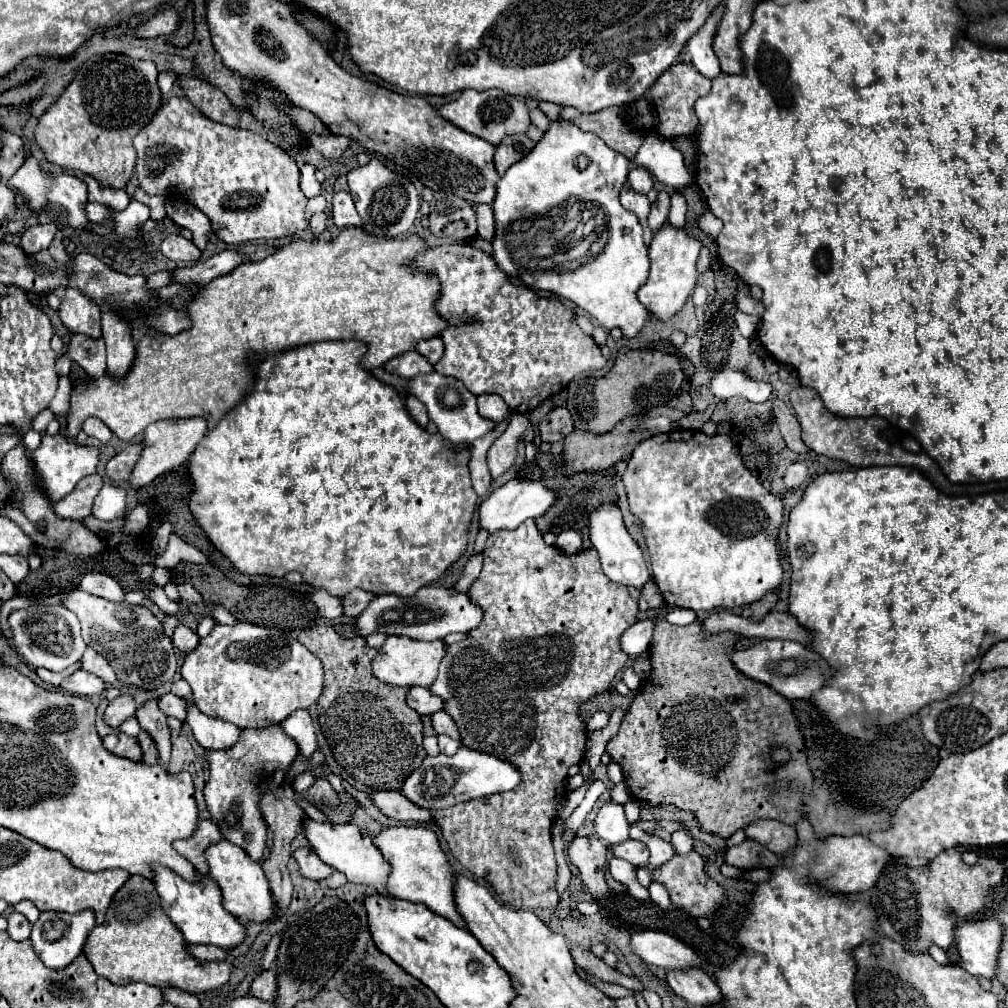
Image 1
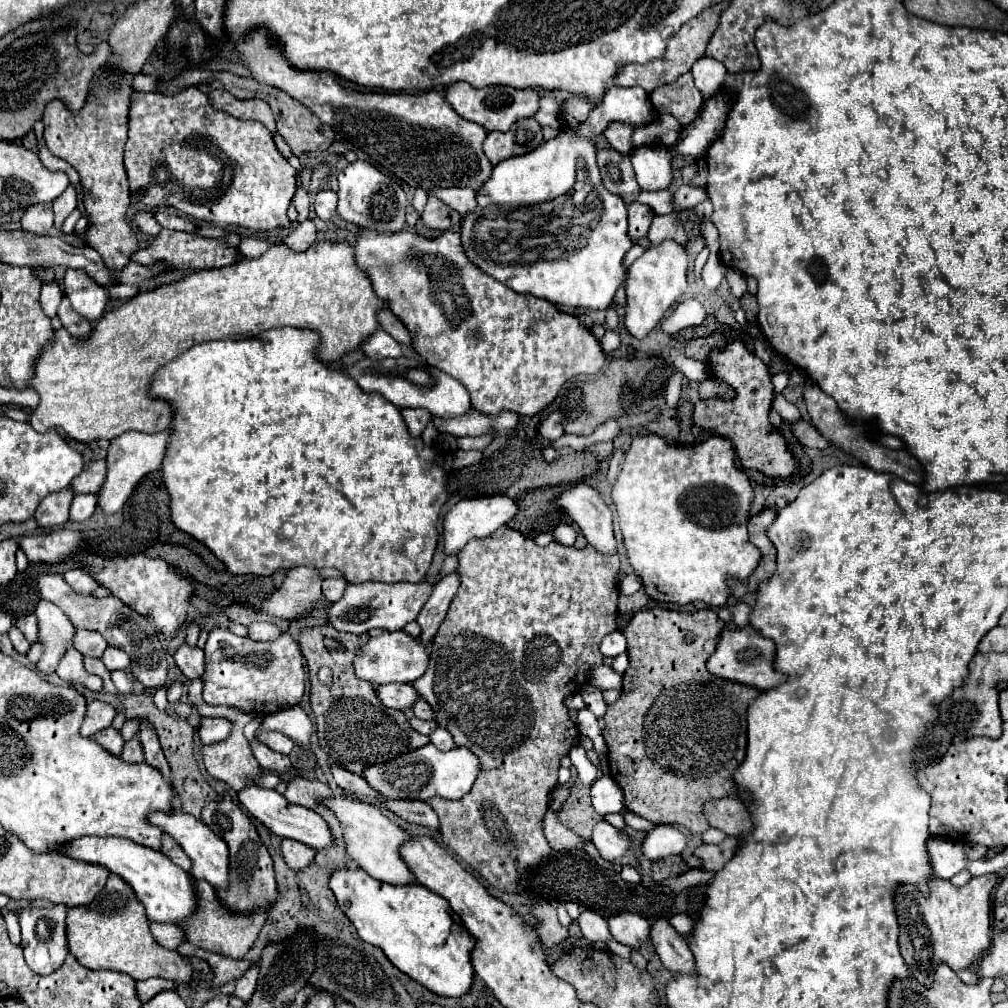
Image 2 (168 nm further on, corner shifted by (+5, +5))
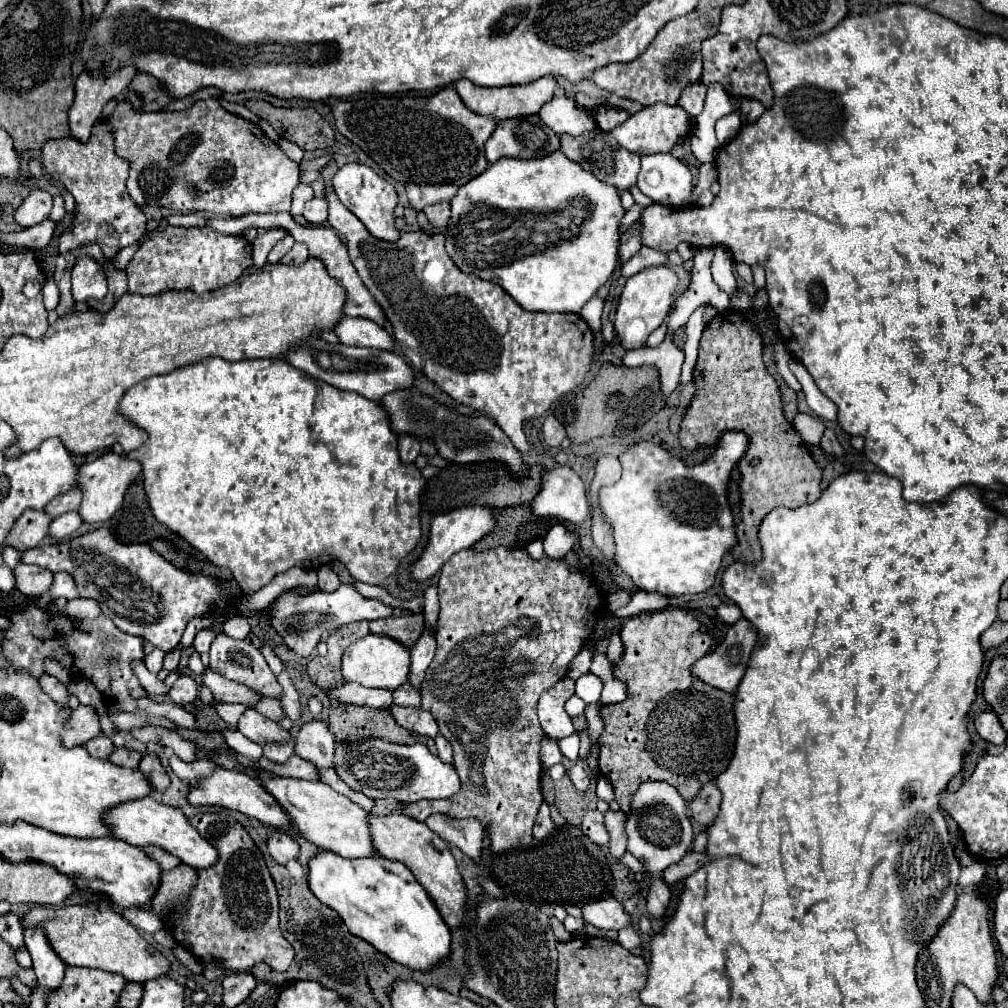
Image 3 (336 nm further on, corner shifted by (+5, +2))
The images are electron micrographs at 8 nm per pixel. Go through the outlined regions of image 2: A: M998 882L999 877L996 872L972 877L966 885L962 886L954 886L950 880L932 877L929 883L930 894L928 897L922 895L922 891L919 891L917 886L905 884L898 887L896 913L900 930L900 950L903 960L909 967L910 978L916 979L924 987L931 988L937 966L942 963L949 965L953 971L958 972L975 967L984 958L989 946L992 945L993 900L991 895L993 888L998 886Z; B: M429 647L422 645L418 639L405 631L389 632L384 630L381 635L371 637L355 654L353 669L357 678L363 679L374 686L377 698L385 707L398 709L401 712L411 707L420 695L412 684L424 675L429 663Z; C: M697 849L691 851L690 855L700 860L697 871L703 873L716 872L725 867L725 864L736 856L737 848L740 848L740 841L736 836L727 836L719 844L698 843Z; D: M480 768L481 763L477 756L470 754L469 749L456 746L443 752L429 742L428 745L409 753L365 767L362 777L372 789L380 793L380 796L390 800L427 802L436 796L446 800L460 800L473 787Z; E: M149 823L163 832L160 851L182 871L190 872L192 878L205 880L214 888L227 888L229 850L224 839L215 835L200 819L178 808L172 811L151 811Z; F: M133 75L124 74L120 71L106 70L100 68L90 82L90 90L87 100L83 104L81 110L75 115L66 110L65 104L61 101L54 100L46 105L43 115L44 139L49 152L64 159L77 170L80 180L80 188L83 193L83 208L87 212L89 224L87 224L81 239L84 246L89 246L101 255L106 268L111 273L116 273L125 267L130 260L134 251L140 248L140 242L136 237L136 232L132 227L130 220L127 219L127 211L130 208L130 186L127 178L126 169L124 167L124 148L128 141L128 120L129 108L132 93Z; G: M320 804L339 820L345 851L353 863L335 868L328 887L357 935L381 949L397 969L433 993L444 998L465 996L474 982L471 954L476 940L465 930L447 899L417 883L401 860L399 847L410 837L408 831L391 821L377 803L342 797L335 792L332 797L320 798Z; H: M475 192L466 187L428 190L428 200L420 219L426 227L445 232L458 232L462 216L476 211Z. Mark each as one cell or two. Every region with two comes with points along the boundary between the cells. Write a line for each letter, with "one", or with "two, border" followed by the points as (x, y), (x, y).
A: one
B: two, border (411, 684), (409, 682), (389, 682), (374, 687)
C: one
D: one
E: two, border (163, 833), (168, 834), (191, 861), (190, 871)
F: one
G: two, border (352, 864), (358, 865), (369, 875), (382, 882), (416, 882)
H: two, border (428, 196), (436, 196), (462, 215)

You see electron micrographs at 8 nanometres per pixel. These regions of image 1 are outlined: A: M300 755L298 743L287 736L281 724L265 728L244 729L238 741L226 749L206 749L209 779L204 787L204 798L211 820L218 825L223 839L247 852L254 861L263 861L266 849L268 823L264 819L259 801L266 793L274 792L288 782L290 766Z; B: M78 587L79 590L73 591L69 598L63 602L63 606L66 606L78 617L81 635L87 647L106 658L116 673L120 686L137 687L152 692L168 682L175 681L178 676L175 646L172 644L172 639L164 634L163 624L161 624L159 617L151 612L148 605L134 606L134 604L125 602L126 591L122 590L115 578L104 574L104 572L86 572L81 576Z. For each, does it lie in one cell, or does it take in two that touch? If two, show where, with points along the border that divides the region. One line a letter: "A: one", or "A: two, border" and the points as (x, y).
A: one
B: two, border (79, 589), (81, 588), (88, 593), (115, 603), (125, 602)

